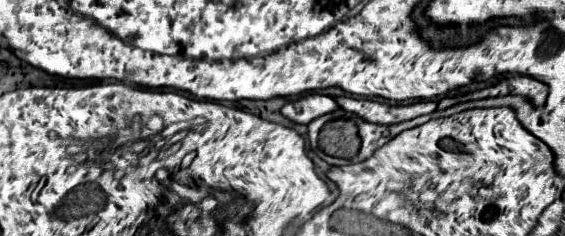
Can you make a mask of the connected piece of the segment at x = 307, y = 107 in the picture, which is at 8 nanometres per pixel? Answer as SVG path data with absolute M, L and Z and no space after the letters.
M307 95L299 101L293 101L293 103L287 103L283 107L283 115L289 117L291 121L295 123L311 123L313 119L321 117L321 115L327 115L327 113L333 113L337 111L339 105L335 103L335 99L331 97L325 97L325 95Z

